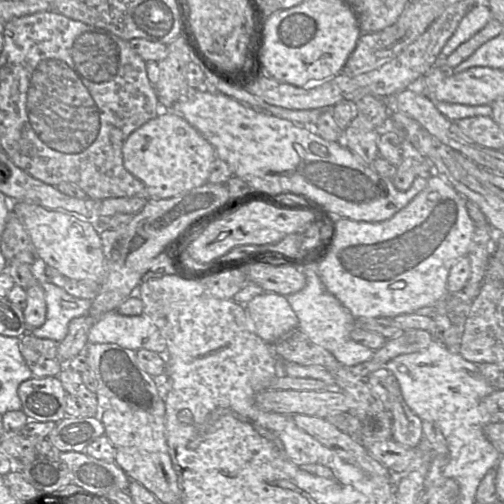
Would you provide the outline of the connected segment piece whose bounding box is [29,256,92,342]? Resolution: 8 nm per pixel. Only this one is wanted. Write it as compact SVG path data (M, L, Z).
M39 256L35 263L31 265L33 275L44 289L47 311L44 324L29 330L29 333L38 338L61 342L68 333L70 321L86 314L92 300L76 298L63 288L47 281L44 274L45 266L48 265Z

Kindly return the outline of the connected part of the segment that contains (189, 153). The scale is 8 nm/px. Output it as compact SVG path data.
M179 113L157 115L133 131L122 146L125 168L145 186L149 199L167 199L208 182L215 148Z

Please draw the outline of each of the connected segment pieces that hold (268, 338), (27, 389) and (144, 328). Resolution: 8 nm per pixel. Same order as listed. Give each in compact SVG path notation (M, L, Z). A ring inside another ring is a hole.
M264 292L245 308L254 332L269 345L298 328L298 318L284 295Z
M58 376L31 377L18 387L22 410L29 420L59 422L65 416L67 392Z
M116 310L104 314L91 327L88 343L114 343L133 351L146 349L160 355L166 354L167 347L160 331L147 316L126 316Z

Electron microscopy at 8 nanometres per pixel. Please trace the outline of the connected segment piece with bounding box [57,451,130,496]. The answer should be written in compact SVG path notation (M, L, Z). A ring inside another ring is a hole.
M58 452L57 457L68 466L72 483L88 493L106 496L110 491L127 491L130 478L116 464L88 456L83 452Z

